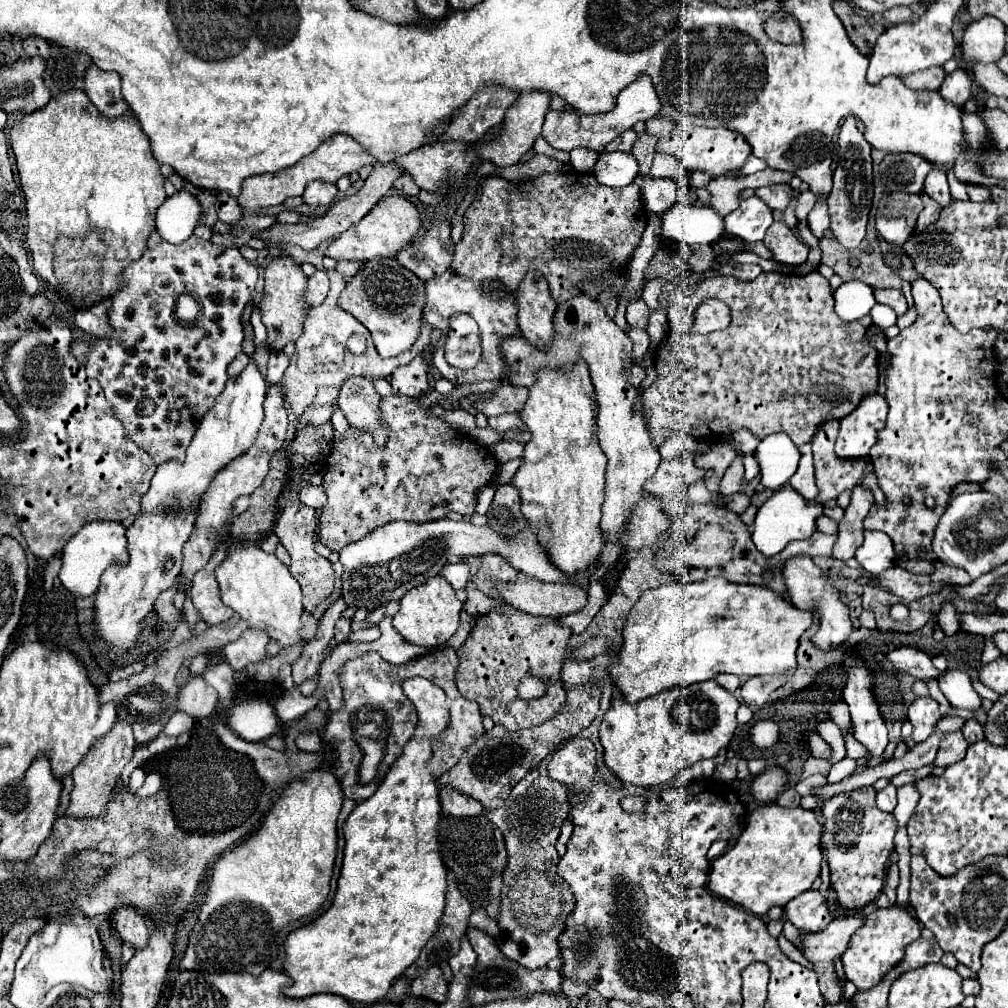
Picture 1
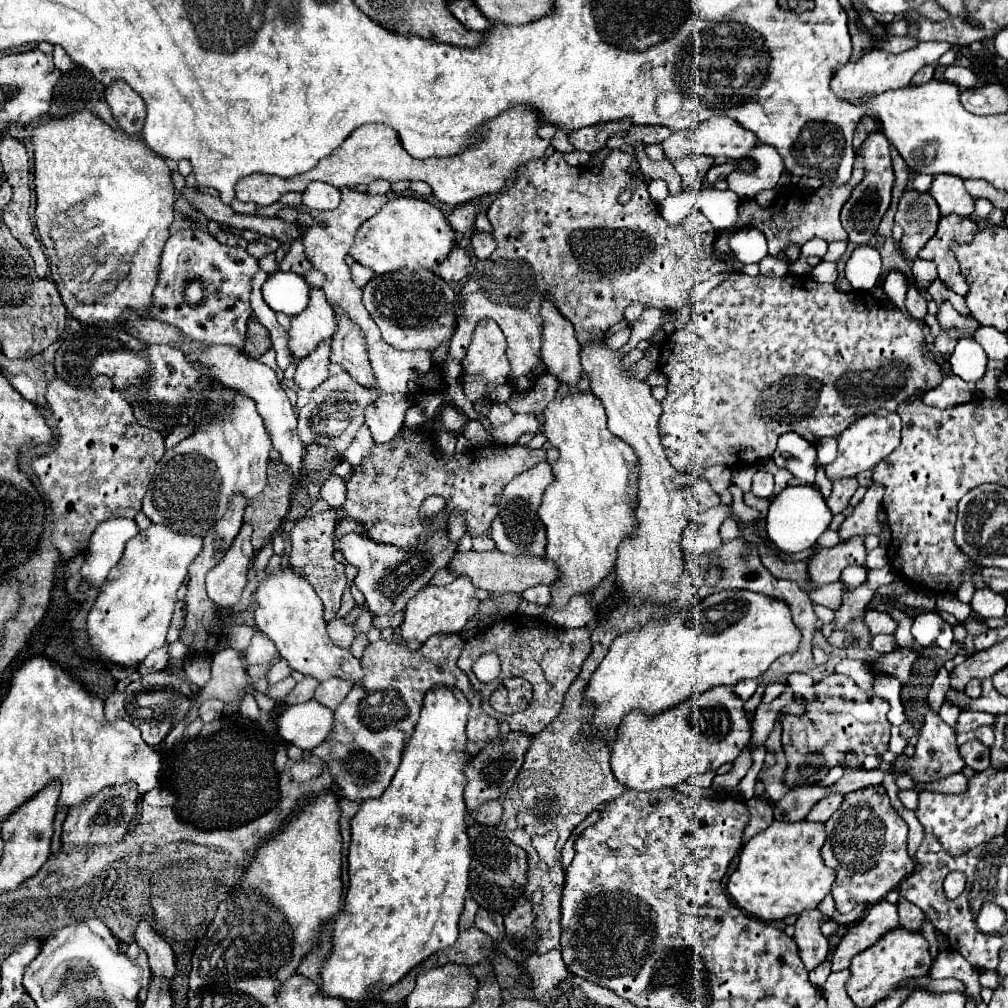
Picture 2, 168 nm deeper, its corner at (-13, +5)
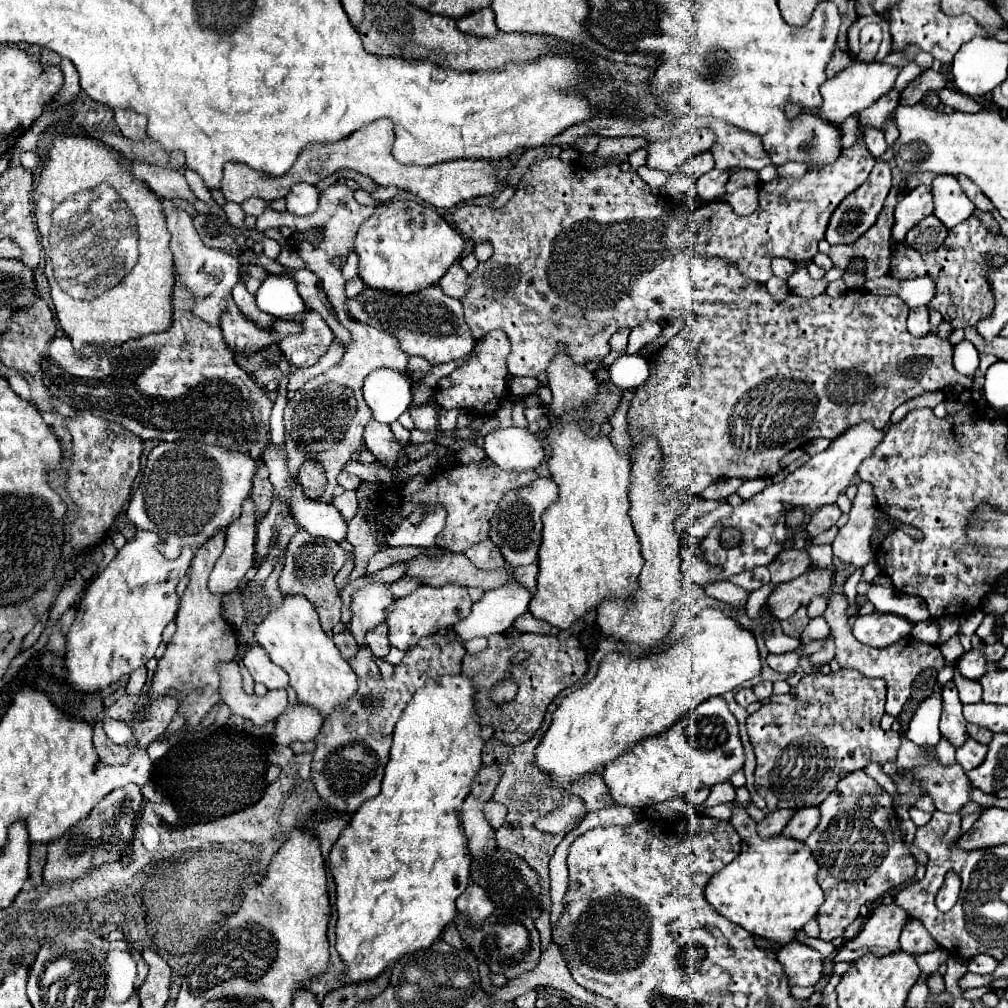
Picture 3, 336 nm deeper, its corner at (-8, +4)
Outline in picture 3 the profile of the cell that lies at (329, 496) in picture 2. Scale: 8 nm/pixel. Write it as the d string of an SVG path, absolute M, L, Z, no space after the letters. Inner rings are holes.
M340 472L338 474L338 484L342 486L342 488L346 488L346 490L356 490L358 486L360 486L360 478L358 476L352 476L352 474L348 474L348 472Z

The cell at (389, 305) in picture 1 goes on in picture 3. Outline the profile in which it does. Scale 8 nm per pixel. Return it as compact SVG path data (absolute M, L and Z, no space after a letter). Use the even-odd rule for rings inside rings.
M430 286L420 294L412 294L412 298L396 298L396 294L384 294L372 288L364 288L360 296L350 300L348 312L358 322L366 322L370 326L390 332L400 342L406 354L422 356L432 366L458 360L470 354L476 344L464 320L462 306L458 304L458 300L448 298L438 286Z

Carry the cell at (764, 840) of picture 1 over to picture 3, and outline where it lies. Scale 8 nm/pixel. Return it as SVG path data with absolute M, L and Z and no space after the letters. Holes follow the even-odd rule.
M754 836L742 842L742 852L730 866L724 866L710 878L706 900L718 914L750 934L784 946L818 914L824 902L816 872L818 864L804 842L792 842L780 836L766 840Z

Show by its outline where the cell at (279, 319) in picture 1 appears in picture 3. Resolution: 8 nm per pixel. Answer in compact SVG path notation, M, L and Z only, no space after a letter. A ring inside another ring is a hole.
M316 312L304 314L304 332L298 336L288 336L280 342L280 350L284 358L296 368L308 368L326 354L326 350L334 342L334 334L328 324Z

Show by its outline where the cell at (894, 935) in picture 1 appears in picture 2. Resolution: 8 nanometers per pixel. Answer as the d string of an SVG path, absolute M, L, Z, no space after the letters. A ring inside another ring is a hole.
M895 927L887 931L875 945L857 953L851 961L851 979L847 983L847 995L853 999L857 1007L873 1007L877 1001L885 999L889 991L909 979L927 975L931 965L929 941L919 931L909 931L905 927Z

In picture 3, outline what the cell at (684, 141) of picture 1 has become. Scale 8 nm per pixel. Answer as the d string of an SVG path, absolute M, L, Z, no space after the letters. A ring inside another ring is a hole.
M698 130L682 138L654 142L648 146L646 166L654 170L662 170L666 174L674 174L684 164L686 158L708 150L708 146L712 146L712 138L714 134L710 130Z

